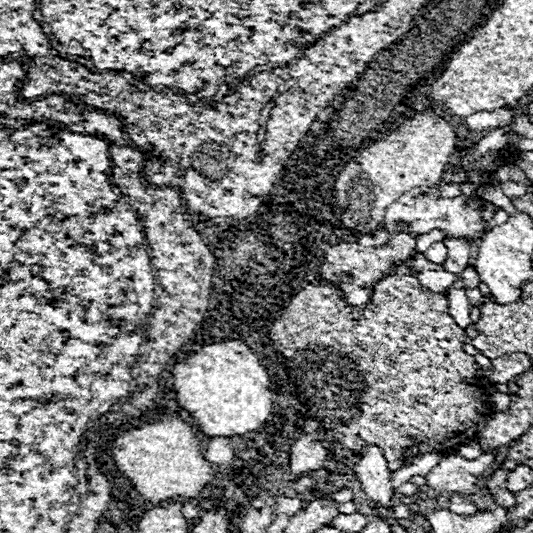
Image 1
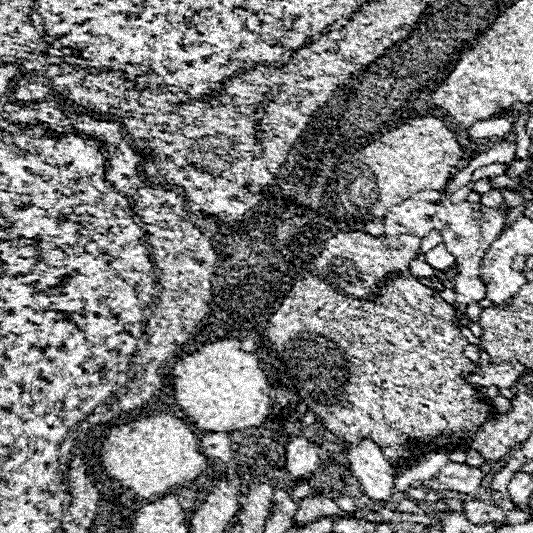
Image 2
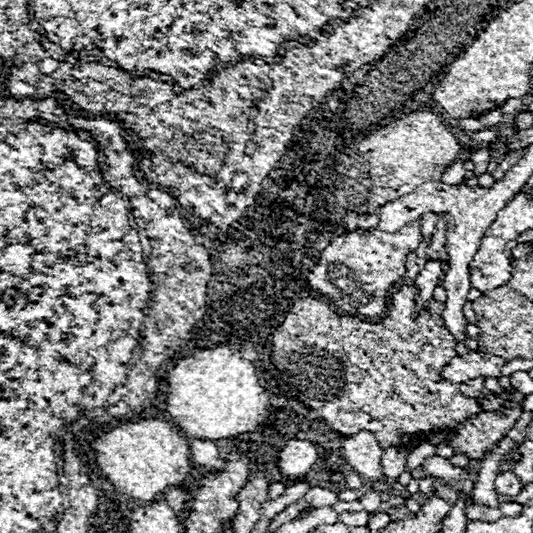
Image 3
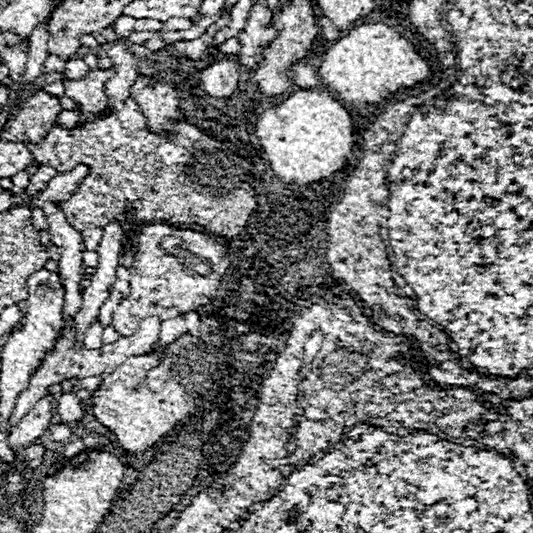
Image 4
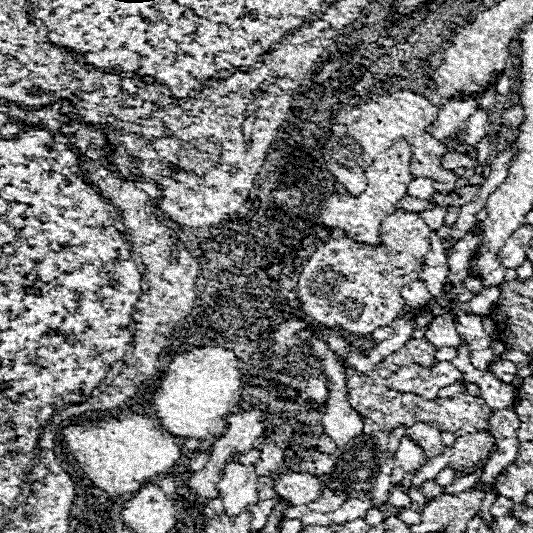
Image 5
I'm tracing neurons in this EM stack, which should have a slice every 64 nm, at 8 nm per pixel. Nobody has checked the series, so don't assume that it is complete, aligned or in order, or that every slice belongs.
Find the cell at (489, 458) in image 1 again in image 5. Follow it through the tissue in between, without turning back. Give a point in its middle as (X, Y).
(409, 457)

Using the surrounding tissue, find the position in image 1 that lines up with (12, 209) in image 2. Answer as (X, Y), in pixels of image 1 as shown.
(14, 209)

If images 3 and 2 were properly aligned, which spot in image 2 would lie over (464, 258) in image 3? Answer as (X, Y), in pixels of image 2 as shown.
(469, 269)

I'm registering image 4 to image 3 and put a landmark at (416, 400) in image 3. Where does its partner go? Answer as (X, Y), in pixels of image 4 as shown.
(99, 152)

